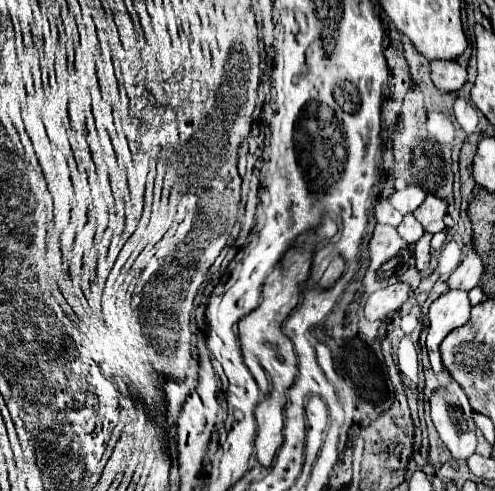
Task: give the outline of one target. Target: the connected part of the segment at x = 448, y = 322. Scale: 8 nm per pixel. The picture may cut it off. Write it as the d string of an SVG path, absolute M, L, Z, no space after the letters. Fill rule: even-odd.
M449 290L447 294L439 296L431 308L429 308L429 334L427 334L427 350L431 358L433 372L439 374L443 372L443 362L441 362L441 352L439 346L443 338L453 330L463 326L469 320L469 298L467 292L463 290Z

